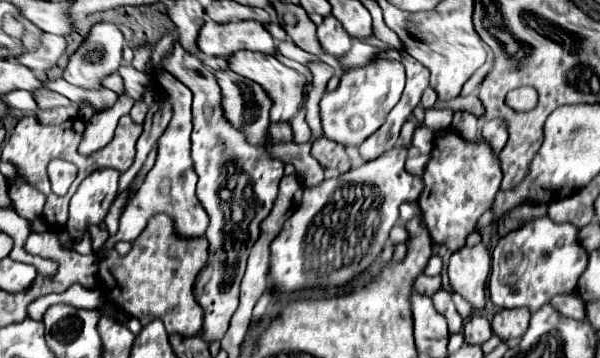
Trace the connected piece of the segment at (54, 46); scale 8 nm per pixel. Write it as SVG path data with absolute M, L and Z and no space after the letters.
M44 33L42 47L38 51L24 53L22 57L18 57L18 61L40 75L40 73L46 73L48 69L52 69L56 65L56 61L62 57L66 47L68 47L68 41L64 37Z

